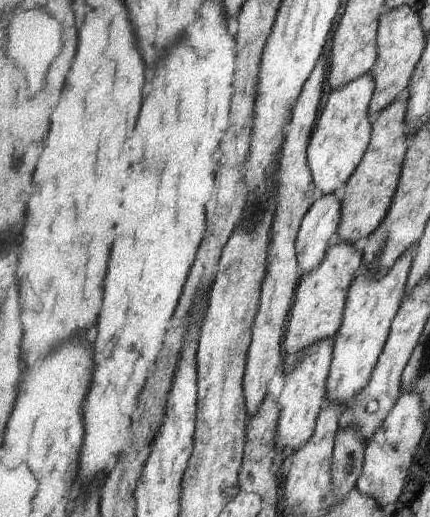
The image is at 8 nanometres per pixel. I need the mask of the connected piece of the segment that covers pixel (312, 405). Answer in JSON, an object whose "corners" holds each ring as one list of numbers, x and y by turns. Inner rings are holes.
{"corners":[[325,338,307,346,305,350,301,350,297,362,288,371,284,371,283,388,276,401,279,414,273,436,275,452,283,448,297,450,311,438,317,415,325,404,325,382,329,372,332,344,332,338]]}

